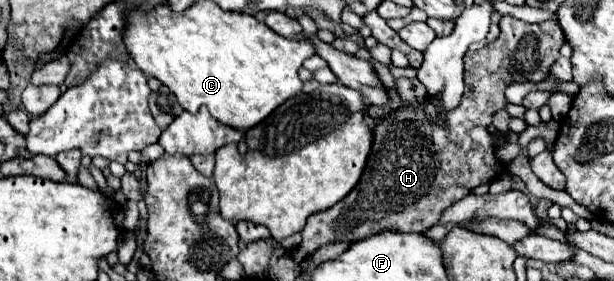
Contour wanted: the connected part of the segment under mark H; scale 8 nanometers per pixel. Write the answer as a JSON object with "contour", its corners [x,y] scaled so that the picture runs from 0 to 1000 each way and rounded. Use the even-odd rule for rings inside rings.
{"contour":[[[821,57],[814,78],[814,128],[792,157],[779,185],[759,185],[756,199],[756,292],[759,327],[746,384],[733,391],[730,406],[717,413],[710,391],[710,370],[694,356],[694,370],[681,391],[674,377],[658,377],[648,399],[638,399],[625,427],[619,427],[609,448],[609,520],[606,548],[599,562],[596,605],[580,655],[580,669],[554,719],[547,719],[541,740],[515,754],[502,776],[495,819],[492,819],[492,861],[482,890],[476,890],[476,918],[489,940],[498,918],[505,918],[521,875],[541,868],[541,861],[580,861],[590,847],[599,847],[606,833],[625,826],[625,819],[645,819],[645,826],[694,826],[707,797],[713,797],[720,754],[746,719],[749,705],[762,698],[769,669],[779,655],[798,655],[808,633],[818,626],[821,584],[805,562],[805,505],[795,477],[795,448],[801,441],[801,413],[821,384],[824,342],[821,320],[827,306],[827,285],[834,292],[879,292],[896,270],[896,235],[912,206],[912,171],[919,157],[915,100],[906,78],[883,78],[883,85],[860,85],[850,71],[840,71],[834,57]],[[707,420],[720,420],[730,434],[730,456],[704,434]]]}

